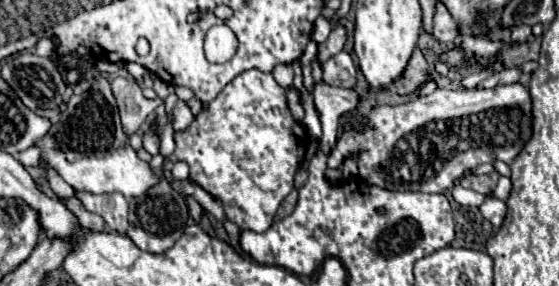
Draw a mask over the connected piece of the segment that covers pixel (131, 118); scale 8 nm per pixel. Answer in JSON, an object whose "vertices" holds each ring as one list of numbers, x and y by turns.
{"vertices":[[114,77,112,79,112,91,116,97,116,103,120,107,120,117,122,117,122,125,124,131,128,135,136,133,138,127,146,121,146,117,150,113,156,111,156,107,160,105,158,99,150,101,142,95,140,85,134,79,126,79,126,77]]}

